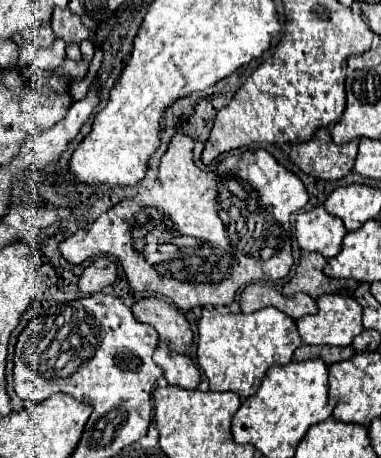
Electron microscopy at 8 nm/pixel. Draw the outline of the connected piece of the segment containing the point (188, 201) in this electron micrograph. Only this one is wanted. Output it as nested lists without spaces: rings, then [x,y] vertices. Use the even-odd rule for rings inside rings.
[[[176,135],[162,157],[160,177],[154,187],[140,191],[132,199],[124,199],[94,223],[76,231],[60,243],[66,261],[78,265],[92,255],[112,255],[120,261],[128,285],[134,291],[150,291],[168,297],[178,309],[230,305],[240,289],[256,281],[276,281],[290,273],[292,235],[290,215],[308,203],[308,193],[302,181],[284,169],[264,151],[242,151],[226,157],[214,171],[202,171],[192,161],[192,139]]]

